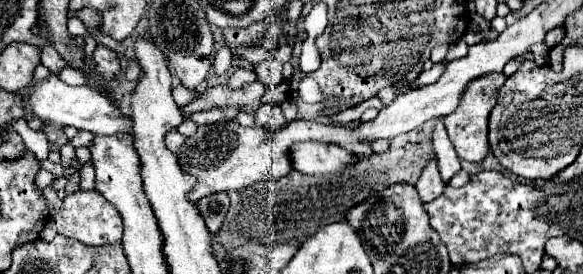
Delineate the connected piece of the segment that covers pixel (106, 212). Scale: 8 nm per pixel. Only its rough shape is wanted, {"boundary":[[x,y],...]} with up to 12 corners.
{"boundary":[[96,190],[62,200],[58,234],[88,246],[122,238],[122,216]]}

